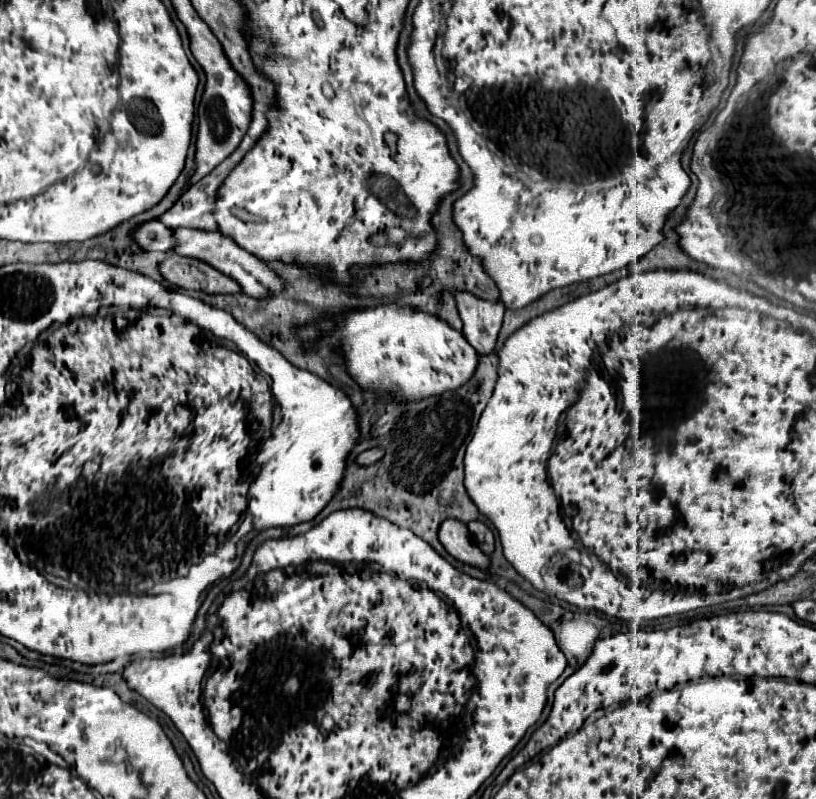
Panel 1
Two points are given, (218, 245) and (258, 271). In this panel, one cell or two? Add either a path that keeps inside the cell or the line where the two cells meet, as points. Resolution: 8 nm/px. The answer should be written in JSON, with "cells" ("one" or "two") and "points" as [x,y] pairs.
{"cells":"one","points":[[233,250]]}

